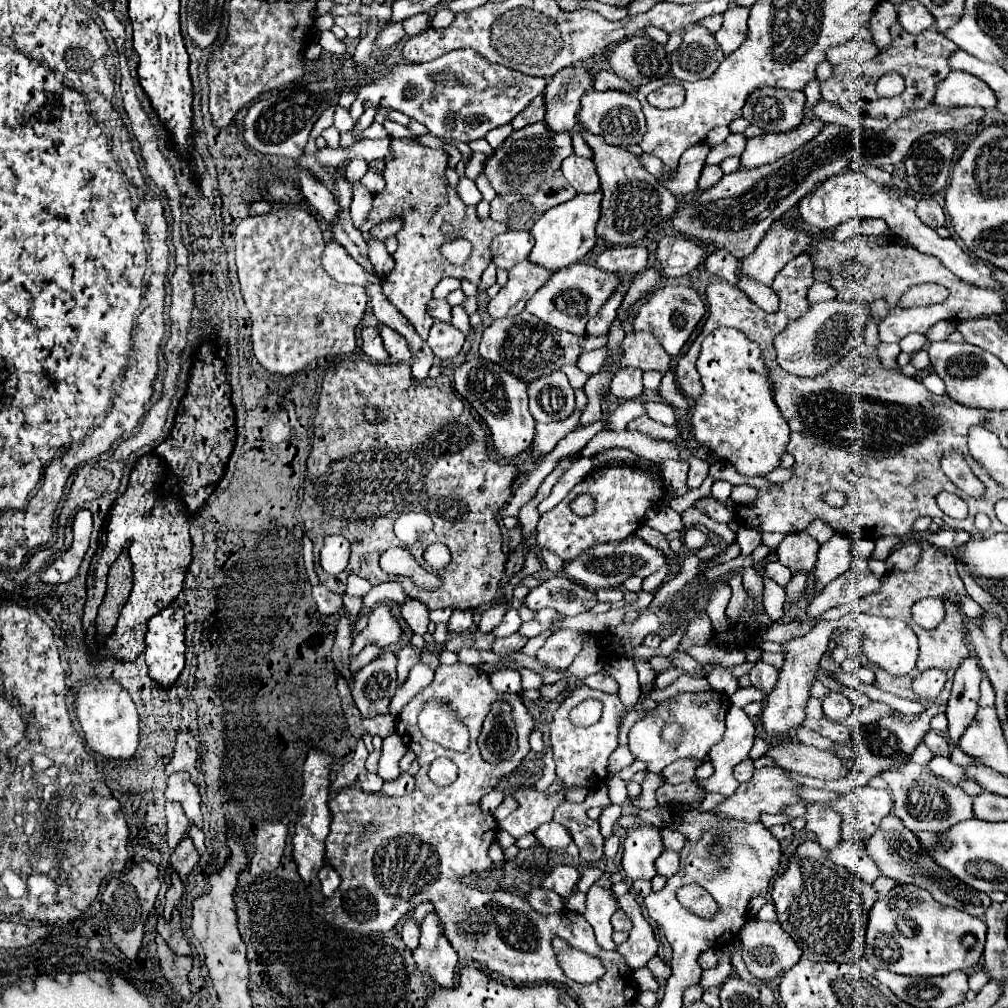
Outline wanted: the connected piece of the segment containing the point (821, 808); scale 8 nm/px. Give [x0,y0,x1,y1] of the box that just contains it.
[803,802,841,850]

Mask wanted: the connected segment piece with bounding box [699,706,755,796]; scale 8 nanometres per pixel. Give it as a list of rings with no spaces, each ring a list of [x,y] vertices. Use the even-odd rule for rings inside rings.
[[[731,706],[727,714],[725,738],[709,752],[711,764],[715,766],[715,774],[707,780],[701,780],[699,784],[707,792],[717,792],[723,796],[733,794],[739,786],[739,782],[733,778],[733,768],[747,758],[753,742],[755,742],[755,724],[741,708]]]

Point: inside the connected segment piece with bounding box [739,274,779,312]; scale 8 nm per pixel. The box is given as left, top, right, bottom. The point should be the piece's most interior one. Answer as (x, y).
(763, 296)

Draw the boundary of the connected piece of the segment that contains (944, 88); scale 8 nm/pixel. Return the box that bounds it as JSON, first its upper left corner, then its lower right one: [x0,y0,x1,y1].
[933,72,997,110]

